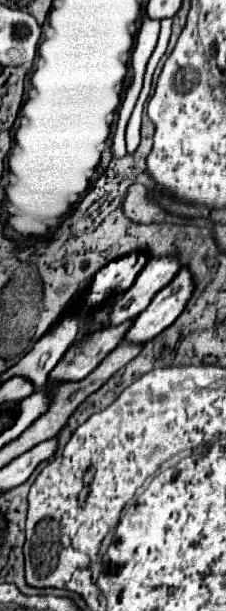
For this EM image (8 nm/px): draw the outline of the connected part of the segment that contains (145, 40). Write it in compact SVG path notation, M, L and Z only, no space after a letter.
M144 16L142 26L140 26L138 36L136 36L134 52L132 52L132 72L134 72L134 78L132 78L132 84L130 84L124 100L130 100L130 102L136 102L138 100L138 94L142 90L144 70L146 70L148 58L152 56L152 52L156 48L158 34L160 34L160 22L156 22L152 18L148 20L148 16Z

